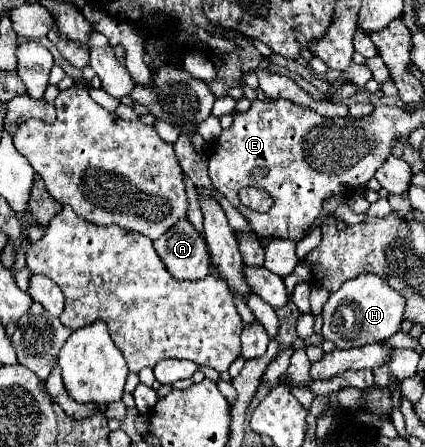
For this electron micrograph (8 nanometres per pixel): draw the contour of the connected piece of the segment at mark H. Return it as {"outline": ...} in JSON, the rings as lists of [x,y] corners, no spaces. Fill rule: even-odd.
{"outline":[[[362,274],[350,282],[344,282],[340,290],[330,294],[322,308],[322,336],[332,340],[340,350],[388,340],[400,330],[400,324],[404,322],[404,306],[404,298],[394,288],[390,288],[386,280],[374,274]]]}

